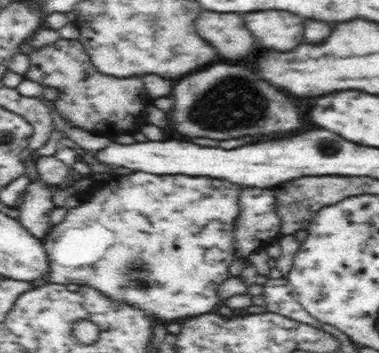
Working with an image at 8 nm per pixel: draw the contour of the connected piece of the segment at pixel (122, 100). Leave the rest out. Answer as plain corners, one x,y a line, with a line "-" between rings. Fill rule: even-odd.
60,39
51,45
33,48
30,52
30,68
23,78
39,82
43,87
56,88
61,98
52,102
60,115
71,126
98,135
115,138
130,133
132,126
140,126
148,94
144,92
140,78
118,78
98,71
84,45
78,40

